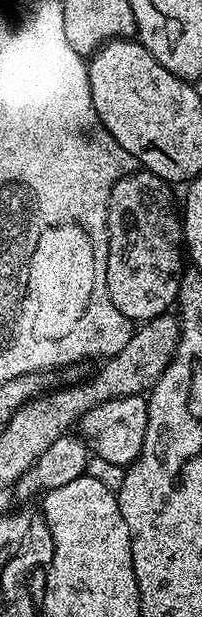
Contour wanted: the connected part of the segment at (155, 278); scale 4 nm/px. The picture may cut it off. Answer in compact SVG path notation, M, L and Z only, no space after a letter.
M134 169L116 181L108 201L108 297L124 317L138 325L167 314L178 301L184 274L184 236L170 191L171 184L151 171Z

